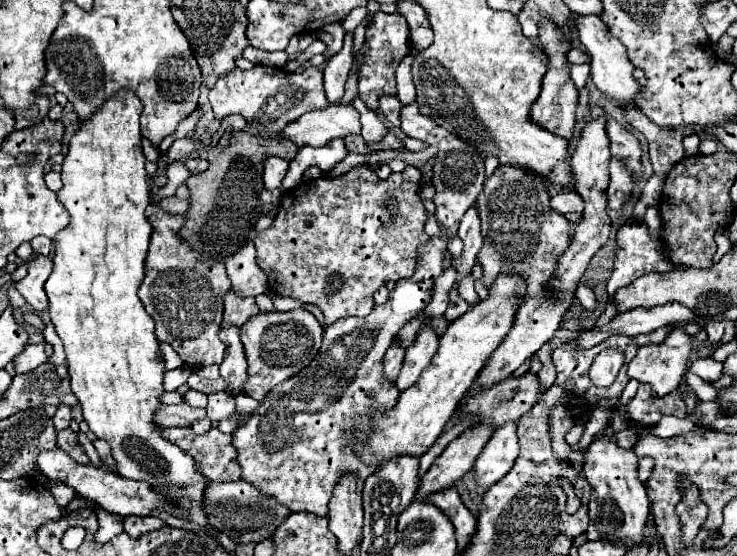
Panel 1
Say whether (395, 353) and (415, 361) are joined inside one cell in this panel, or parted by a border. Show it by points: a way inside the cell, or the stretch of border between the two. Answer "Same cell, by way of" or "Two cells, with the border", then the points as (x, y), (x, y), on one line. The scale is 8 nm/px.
Two cells, with the border (394, 385), (397, 381), (398, 375), (403, 364), (403, 357), (405, 357), (405, 349)

